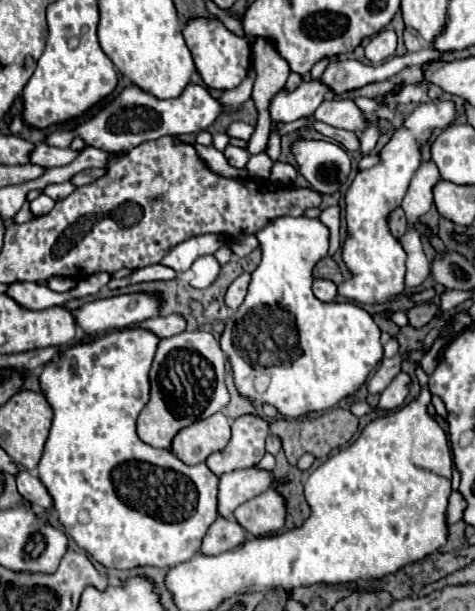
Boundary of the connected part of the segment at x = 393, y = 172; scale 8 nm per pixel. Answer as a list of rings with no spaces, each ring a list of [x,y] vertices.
[[[432,100],[420,104],[400,128],[394,130],[390,142],[378,152],[380,162],[356,174],[344,196],[344,216],[348,238],[342,244],[342,260],[350,270],[350,278],[338,286],[342,298],[362,304],[386,304],[404,292],[406,252],[388,230],[388,214],[400,206],[414,172],[422,164],[422,146],[432,136],[432,130],[446,130],[456,120],[452,100]]]

